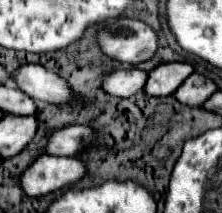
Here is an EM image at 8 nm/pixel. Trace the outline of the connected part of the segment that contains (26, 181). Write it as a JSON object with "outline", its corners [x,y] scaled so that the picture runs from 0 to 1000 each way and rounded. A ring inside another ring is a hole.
{"outline":[[[189,723],[135,789],[117,789],[90,836],[90,873],[126,920],[198,920],[351,864],[378,817],[387,770],[369,770],[351,742]]]}

